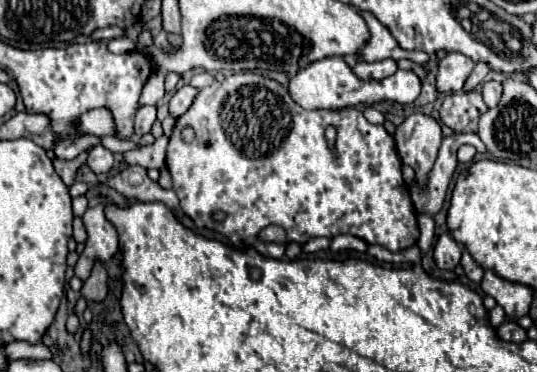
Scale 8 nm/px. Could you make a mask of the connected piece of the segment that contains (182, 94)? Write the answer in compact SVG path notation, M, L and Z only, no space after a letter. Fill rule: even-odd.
M185 84L185 86L177 88L173 98L169 100L169 114L173 118L179 118L181 114L185 114L187 108L193 104L195 96L197 96L197 88L193 88L191 84Z

